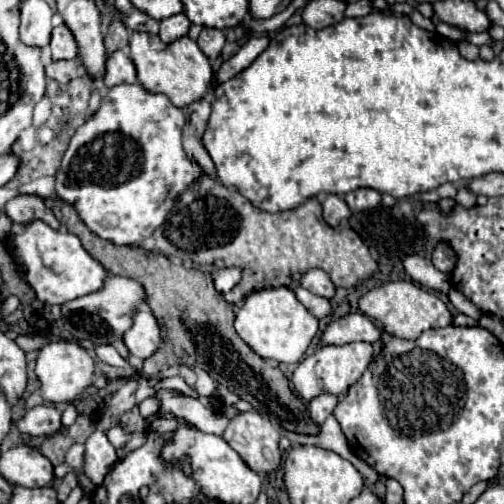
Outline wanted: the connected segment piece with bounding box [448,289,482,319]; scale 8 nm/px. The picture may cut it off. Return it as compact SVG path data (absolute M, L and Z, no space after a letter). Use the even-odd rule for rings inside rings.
M450 289L448 291L448 299L450 299L450 303L460 311L460 313L464 313L464 315L468 315L468 317L472 317L472 319L480 319L480 311L474 307L474 303L470 303L458 289Z

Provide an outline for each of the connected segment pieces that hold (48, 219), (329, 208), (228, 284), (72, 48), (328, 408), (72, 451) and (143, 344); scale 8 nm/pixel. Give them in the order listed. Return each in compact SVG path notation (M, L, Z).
M28 193L14 195L12 199L6 201L6 215L20 225L28 223L30 219L42 219L44 223L50 223L50 227L54 229L60 227L52 209L46 207L46 201L38 195L28 195Z
M328 195L324 199L324 219L328 225L336 227L336 225L340 225L340 221L344 221L348 217L350 217L350 209L340 195Z
M220 269L220 271L216 271L216 273L212 273L212 279L214 279L214 287L216 287L216 291L220 291L220 293L226 293L226 291L230 291L238 281L240 281L240 271L238 269Z
M64 23L54 27L52 31L50 53L52 53L52 59L76 59L78 57L78 43L72 31Z
M324 393L324 395L318 395L310 401L310 417L314 423L324 423L324 419L334 411L338 403L338 397L336 395L330 395L330 393Z
M72 445L70 449L68 449L68 453L66 453L66 463L72 467L72 469L76 469L76 471L80 471L82 469L82 465L84 465L84 445Z
M140 307L132 315L132 327L124 333L124 345L128 347L130 355L136 355L140 359L148 359L156 349L160 341L160 327L150 313L150 309Z

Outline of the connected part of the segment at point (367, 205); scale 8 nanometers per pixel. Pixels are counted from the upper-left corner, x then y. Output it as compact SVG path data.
M360 187L354 191L356 197L356 209L364 211L364 209L374 209L380 205L380 191L370 189L370 187Z

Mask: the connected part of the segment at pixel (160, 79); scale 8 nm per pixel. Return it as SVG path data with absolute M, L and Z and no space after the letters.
M130 35L130 59L136 65L140 85L150 93L164 93L174 107L188 107L194 101L202 101L212 93L212 67L208 57L200 51L196 41L188 35L172 43L162 43L158 35Z

